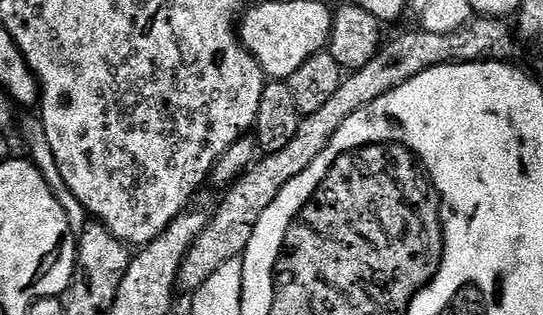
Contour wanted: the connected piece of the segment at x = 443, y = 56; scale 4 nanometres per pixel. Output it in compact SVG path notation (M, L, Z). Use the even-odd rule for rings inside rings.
M474 16L467 26L458 28L458 32L426 32L419 28L408 30L397 36L393 42L385 41L380 51L362 68L351 71L341 81L338 92L326 100L318 112L310 112L301 117L298 132L294 140L286 144L273 154L265 154L255 164L248 167L239 179L227 187L224 200L216 212L212 212L208 220L208 227L190 244L190 252L182 260L182 268L178 268L176 285L179 293L185 296L195 294L202 284L206 284L209 276L222 264L243 255L244 249L250 244L250 236L254 236L254 228L258 228L258 220L262 220L262 212L274 204L274 196L294 180L294 176L302 176L318 156L330 144L334 132L354 116L366 104L386 96L394 88L406 84L406 80L414 80L422 72L430 68L438 68L454 62L478 62L483 60L500 60L505 57L508 45L514 38L514 30L508 27L509 23L503 18Z

